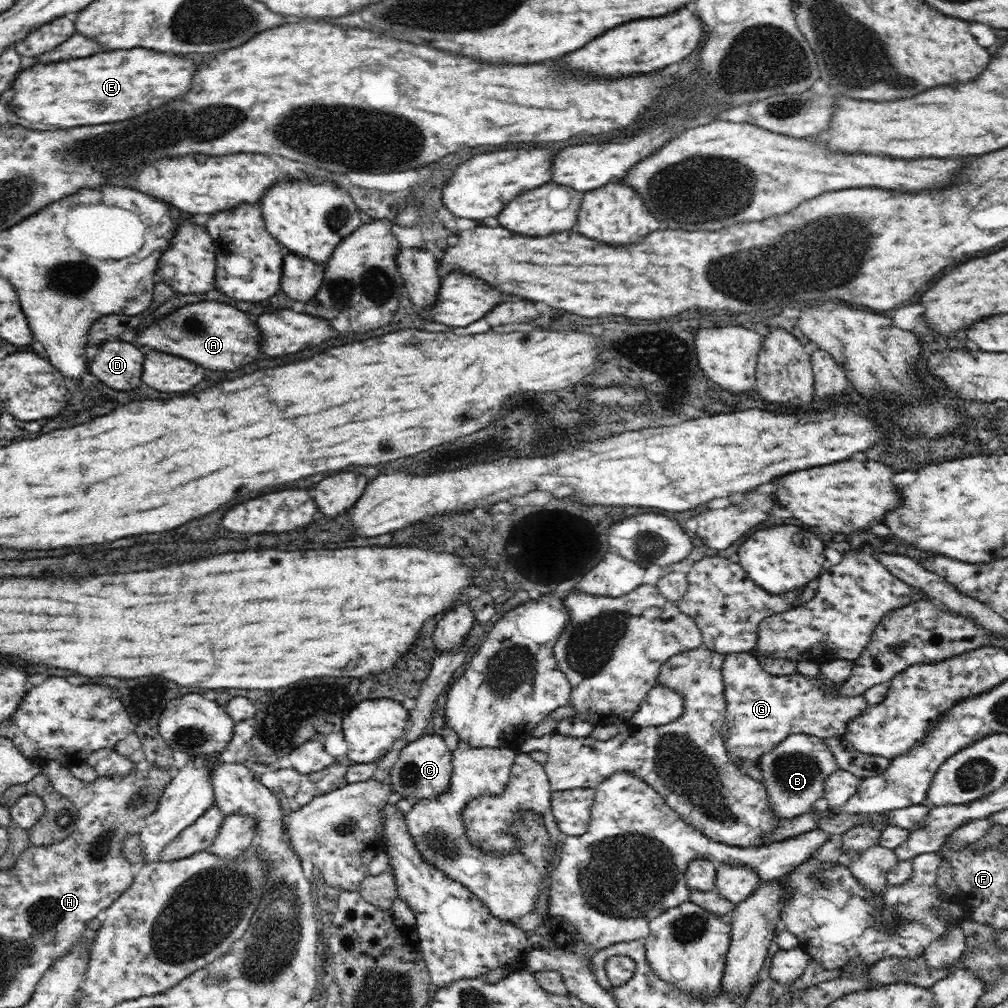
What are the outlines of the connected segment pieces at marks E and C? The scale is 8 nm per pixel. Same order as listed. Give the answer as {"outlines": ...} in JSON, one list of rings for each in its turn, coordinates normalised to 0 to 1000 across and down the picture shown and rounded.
{"outlines":[[[[113,50],[113,52],[101,52],[93,54],[89,58],[75,58],[67,62],[56,62],[56,63],[34,63],[28,69],[20,69],[18,75],[14,75],[10,87],[16,89],[16,93],[10,99],[10,107],[14,109],[14,115],[20,115],[28,121],[40,121],[44,125],[60,125],[60,127],[71,127],[71,125],[87,125],[87,123],[105,123],[105,121],[119,121],[125,117],[131,117],[133,113],[139,115],[147,109],[153,109],[165,101],[171,101],[185,93],[190,83],[190,73],[194,69],[194,63],[190,60],[179,58],[179,56],[167,56],[155,50]]],[[[419,729],[403,738],[398,744],[396,753],[391,757],[388,764],[389,785],[392,786],[393,791],[404,792],[410,799],[411,796],[419,794],[419,792],[431,792],[437,788],[444,785],[447,776],[448,768],[448,745],[442,741],[439,729]]]]}

